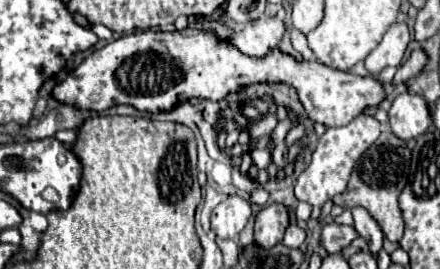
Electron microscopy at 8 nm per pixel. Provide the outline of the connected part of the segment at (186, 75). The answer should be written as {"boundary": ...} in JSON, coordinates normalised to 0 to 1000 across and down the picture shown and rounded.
{"boundary":[[[420,104],[398,119],[348,119],[330,112],[316,126],[293,126],[257,149],[252,164],[216,186],[202,201],[184,245],[175,245],[134,320],[120,335],[120,364],[130,364],[143,387],[161,387],[189,409],[230,416],[266,387],[293,387],[320,416],[380,416],[398,401],[411,379],[425,379],[434,364],[466,364],[466,372],[507,372],[516,349],[543,342],[557,320],[570,312],[652,312],[670,327],[693,424],[734,468],[789,468],[807,431],[816,431],[834,394],[861,394],[875,364],[866,305],[857,305],[848,283],[807,283],[798,268],[757,260],[748,245],[725,238],[720,223],[684,223],[675,230],[666,208],[630,186],[616,186],[602,201],[602,216],[566,216],[561,201],[548,201],[525,156],[498,141],[480,112],[448,112],[448,104]]]}

